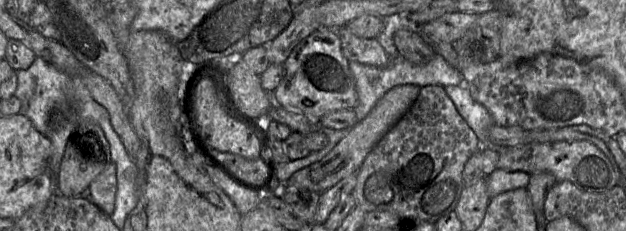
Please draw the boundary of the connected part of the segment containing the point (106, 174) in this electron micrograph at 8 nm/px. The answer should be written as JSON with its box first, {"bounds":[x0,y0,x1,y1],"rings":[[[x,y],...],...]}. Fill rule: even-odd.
{"bounds":[86,162,116,215],"rings":[[[109,162],[91,182],[86,195],[103,213],[111,215],[115,208],[116,190],[116,166]]]}

